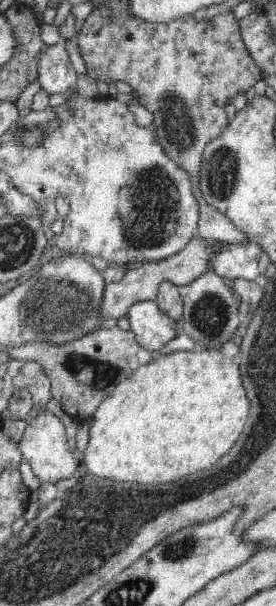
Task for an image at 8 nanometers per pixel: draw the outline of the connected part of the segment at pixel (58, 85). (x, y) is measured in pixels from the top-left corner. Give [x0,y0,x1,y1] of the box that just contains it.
[37,42,77,94]

